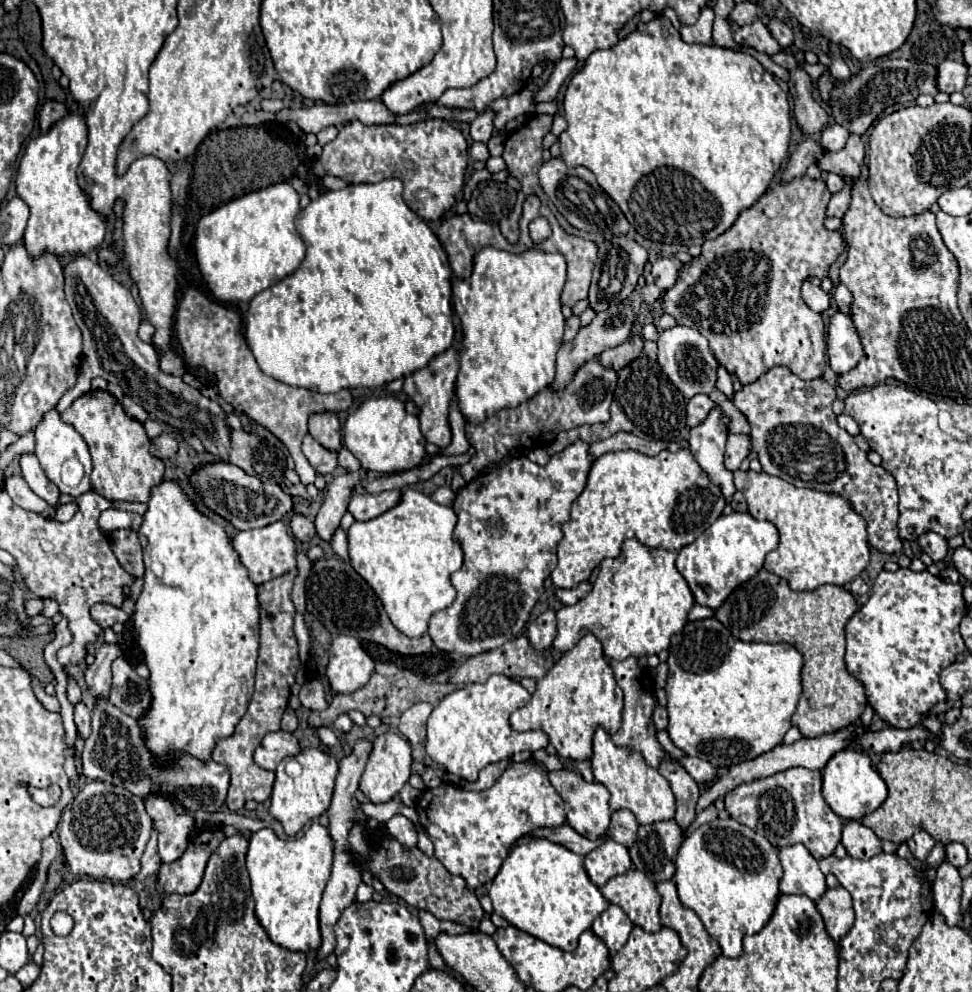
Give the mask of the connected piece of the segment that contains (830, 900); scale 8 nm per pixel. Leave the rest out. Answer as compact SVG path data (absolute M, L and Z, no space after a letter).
M844 887L828 889L822 901L818 903L818 911L824 919L826 933L834 939L834 943L838 943L848 935L854 923L854 911L852 911L852 897L848 895L848 891L844 891Z

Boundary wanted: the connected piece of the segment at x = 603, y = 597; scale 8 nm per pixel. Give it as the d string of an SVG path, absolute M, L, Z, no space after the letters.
M626 539L618 557L600 563L598 579L588 597L556 611L558 635L552 641L552 649L566 653L586 633L592 633L602 643L608 659L656 655L666 649L670 637L686 625L688 611L694 605L692 593L674 565L676 555L676 551L652 549L636 539Z

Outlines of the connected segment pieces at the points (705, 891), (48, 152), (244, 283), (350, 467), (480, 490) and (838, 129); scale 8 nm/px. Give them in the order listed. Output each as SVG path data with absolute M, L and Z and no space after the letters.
M728 817L700 825L682 841L674 883L680 903L700 917L710 937L718 941L722 955L740 957L742 939L758 933L772 917L782 875L778 849L756 831Z
M74 107L74 111L68 113L64 119L60 119L60 123L56 123L48 133L30 141L24 151L16 175L16 193L30 207L30 219L24 231L24 247L30 257L40 257L44 253L50 253L54 257L90 253L96 247L100 247L106 237L108 227L106 219L90 207L88 195L76 183L76 167L80 165L86 143L88 143L88 129L84 127L84 113L80 111L80 107Z
M284 181L232 199L198 221L196 259L204 281L217 300L250 301L254 295L298 269L306 251L294 227L298 211L300 195Z
M342 447L340 451L338 451L338 463L348 471L348 473L352 473L352 471L358 471L360 469L360 463L358 463L358 459L346 449L346 447Z
M578 439L564 451L552 455L544 467L532 463L526 457L512 459L490 473L478 475L456 493L454 513L458 515L458 523L454 529L454 539L460 543L464 563L450 575L450 581L456 589L454 603L430 619L428 635L438 649L448 653L456 651L470 657L496 649L522 633L534 603L544 591L544 579L556 567L556 545L562 539L560 527L570 519L570 505L584 491L592 463L594 457L590 453L590 445Z
M834 123L834 125L828 125L824 131L822 131L822 137L820 137L820 145L826 149L826 151L840 151L844 149L846 141L848 141L848 129Z

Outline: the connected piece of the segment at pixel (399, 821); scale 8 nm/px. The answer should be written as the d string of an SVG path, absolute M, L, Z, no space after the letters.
M394 815L386 823L386 829L390 831L392 837L396 837L400 843L404 843L404 847L414 847L416 841L418 841L412 821L408 817L404 817L404 815Z

